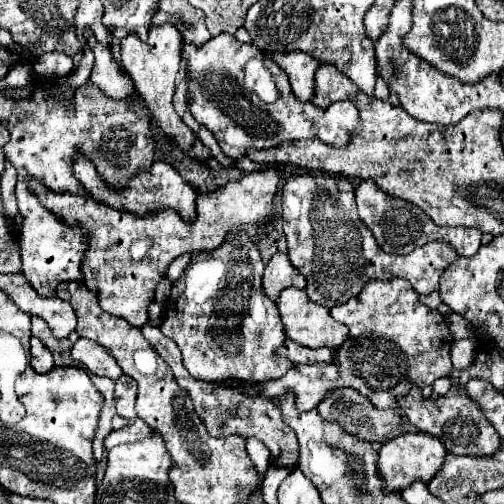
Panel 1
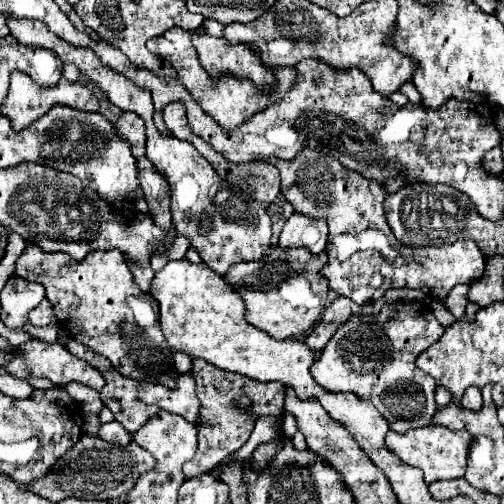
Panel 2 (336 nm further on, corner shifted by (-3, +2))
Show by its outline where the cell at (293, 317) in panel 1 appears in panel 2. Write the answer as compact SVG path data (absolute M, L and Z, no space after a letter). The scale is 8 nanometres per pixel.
M272 247L268 249L268 257L264 257L264 261L234 265L228 271L226 281L244 299L246 319L254 327L266 331L278 341L298 339L318 323L322 311L326 309L328 281L320 275L324 257L326 253L312 257L306 249Z

